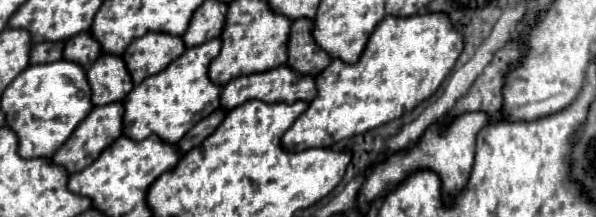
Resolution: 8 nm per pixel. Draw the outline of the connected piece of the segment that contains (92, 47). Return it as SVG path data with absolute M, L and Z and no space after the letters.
M82 32L66 40L62 54L64 58L68 58L68 62L80 62L80 66L88 70L88 66L92 66L92 62L102 54L102 50L100 50L100 44L90 36L90 32Z

